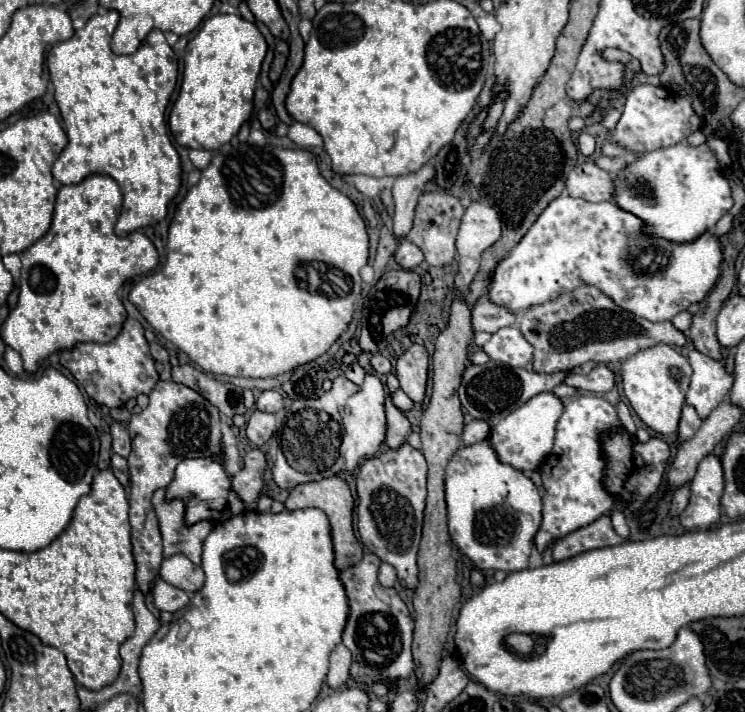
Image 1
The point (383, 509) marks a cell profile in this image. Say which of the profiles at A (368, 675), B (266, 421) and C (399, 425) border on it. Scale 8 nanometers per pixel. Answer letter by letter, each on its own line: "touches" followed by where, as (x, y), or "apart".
A: touches (374, 554)
B: apart
C: touches (399, 447)

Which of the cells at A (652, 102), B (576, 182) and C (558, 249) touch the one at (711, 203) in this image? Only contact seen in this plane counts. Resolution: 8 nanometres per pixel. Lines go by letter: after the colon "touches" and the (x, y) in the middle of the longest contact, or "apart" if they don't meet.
A: touches (660, 148)
B: touches (613, 188)
C: touches (655, 235)

